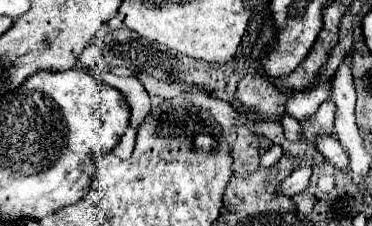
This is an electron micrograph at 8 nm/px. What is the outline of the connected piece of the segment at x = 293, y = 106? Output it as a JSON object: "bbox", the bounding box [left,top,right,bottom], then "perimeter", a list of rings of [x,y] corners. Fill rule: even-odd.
{"bbox":[287,79,331,119],"perimeter":[[[331,79],[323,81],[313,91],[297,91],[297,95],[289,97],[287,101],[287,113],[295,119],[303,119],[311,115],[323,101],[329,99],[329,89],[331,89]]]}

